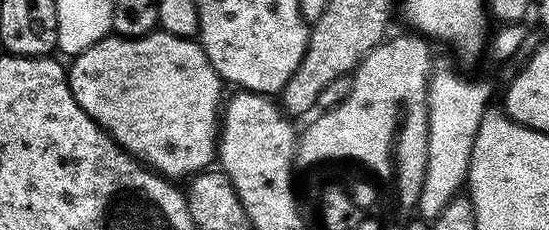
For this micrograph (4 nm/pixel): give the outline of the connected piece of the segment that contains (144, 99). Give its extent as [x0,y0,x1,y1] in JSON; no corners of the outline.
[67,31,222,179]

